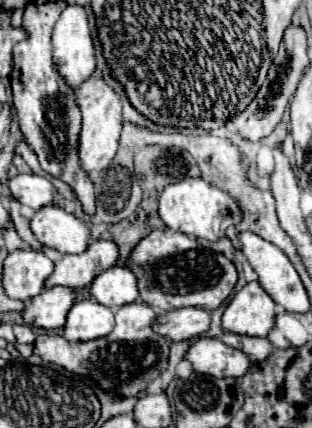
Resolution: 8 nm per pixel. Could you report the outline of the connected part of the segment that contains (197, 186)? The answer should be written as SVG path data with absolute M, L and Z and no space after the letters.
M200 177L182 179L178 183L168 185L160 195L158 215L168 229L176 233L186 233L186 235L194 235L200 239L208 239L208 241L218 241L226 237L226 229L232 223L240 223L242 219L242 211L238 203L228 193L220 191L218 187L204 183Z

